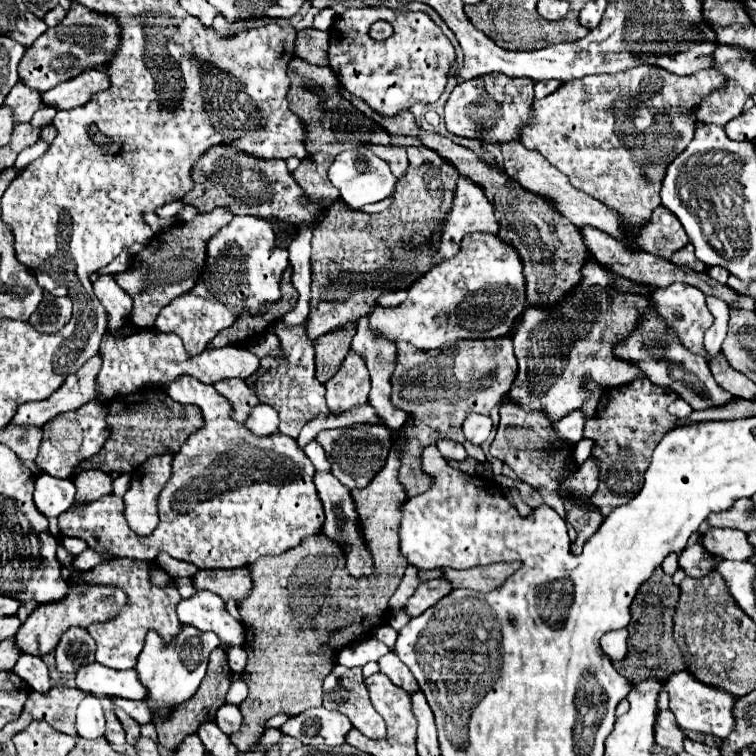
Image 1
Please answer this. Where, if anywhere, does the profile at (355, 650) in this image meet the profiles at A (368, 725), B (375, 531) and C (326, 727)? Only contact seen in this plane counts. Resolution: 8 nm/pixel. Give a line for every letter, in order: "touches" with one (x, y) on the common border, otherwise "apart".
A: touches (349, 666)
B: touches (342, 648)
C: apart

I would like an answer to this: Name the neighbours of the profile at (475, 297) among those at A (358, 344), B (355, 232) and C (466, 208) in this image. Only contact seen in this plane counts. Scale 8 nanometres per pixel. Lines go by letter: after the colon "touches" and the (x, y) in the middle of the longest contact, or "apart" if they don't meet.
A: touches (375, 331)
B: touches (419, 278)
C: touches (461, 242)

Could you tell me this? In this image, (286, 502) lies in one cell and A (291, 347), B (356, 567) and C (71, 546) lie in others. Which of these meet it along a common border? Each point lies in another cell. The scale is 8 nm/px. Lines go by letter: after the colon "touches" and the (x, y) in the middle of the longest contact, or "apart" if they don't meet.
A: touches (286, 434)
B: touches (319, 500)
C: touches (77, 538)

